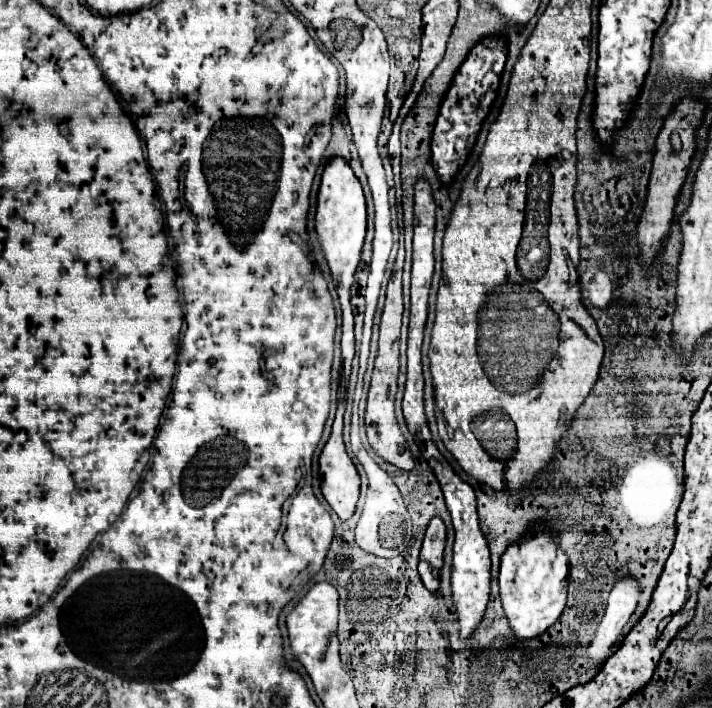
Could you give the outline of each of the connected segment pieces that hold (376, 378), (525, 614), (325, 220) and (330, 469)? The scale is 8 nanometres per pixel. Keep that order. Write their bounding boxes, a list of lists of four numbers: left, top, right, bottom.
[[366,276,414,470],[498,528,568,640],[316,156,366,310],[320,424,360,520]]

